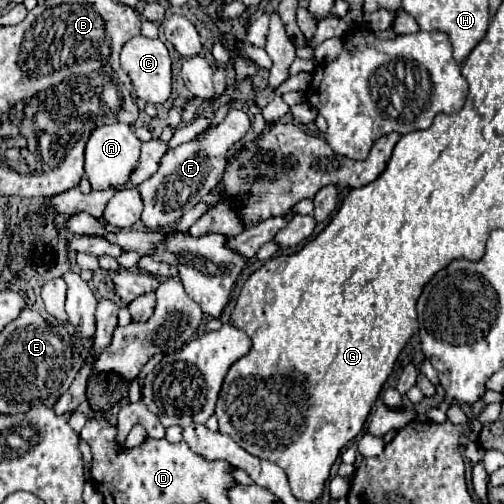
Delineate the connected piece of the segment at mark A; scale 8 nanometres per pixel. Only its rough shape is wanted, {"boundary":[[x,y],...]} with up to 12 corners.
{"boundary":[[127,124],[95,128],[85,146],[91,188],[125,184],[141,142]]}

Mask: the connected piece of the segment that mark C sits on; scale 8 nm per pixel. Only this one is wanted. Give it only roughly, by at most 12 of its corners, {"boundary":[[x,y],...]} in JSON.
{"boundary":[[145,36],[121,50],[137,98],[167,102],[173,84],[165,44]]}

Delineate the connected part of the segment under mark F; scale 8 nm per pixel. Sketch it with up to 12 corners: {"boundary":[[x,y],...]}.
{"boundary":[[251,120],[169,150],[139,184],[141,224],[167,230],[213,190]]}

